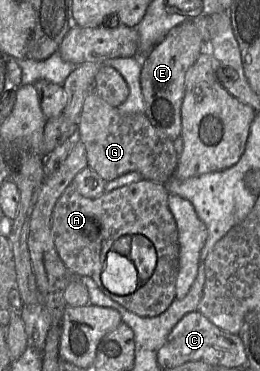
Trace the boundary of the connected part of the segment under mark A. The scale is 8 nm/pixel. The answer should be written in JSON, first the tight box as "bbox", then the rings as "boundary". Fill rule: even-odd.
{"bbox":[51,180,179,317],"boundary":[[[140,180],[126,186],[105,192],[96,198],[82,196],[72,182],[57,200],[51,219],[51,230],[56,251],[66,267],[77,276],[92,278],[100,290],[109,298],[128,311],[141,317],[155,317],[162,314],[174,301],[176,295],[176,279],[179,267],[178,230],[175,219],[168,207],[168,195],[164,184],[149,180]],[[123,235],[143,235],[154,245],[157,264],[152,276],[135,292],[129,295],[117,295],[108,290],[102,283],[102,270],[107,253],[113,243]]]}

